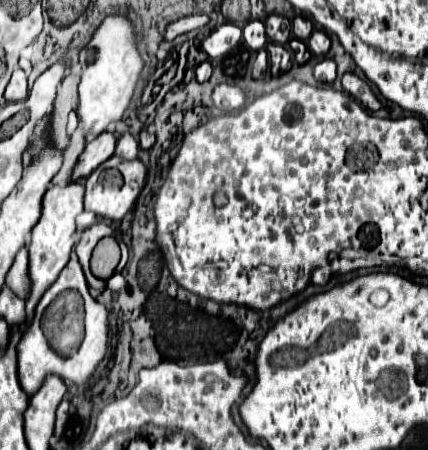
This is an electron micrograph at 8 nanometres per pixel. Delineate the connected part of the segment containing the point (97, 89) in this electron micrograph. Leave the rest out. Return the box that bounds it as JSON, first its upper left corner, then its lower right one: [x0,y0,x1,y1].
[78,16,144,140]

